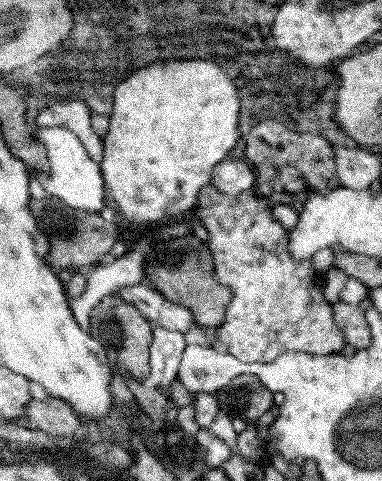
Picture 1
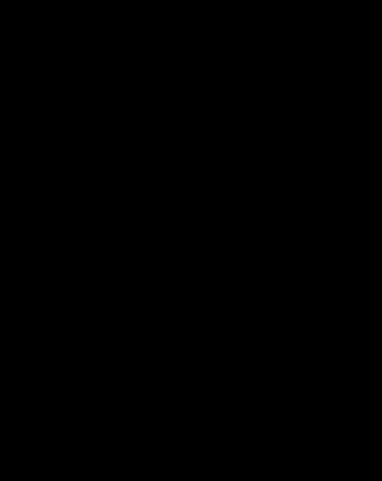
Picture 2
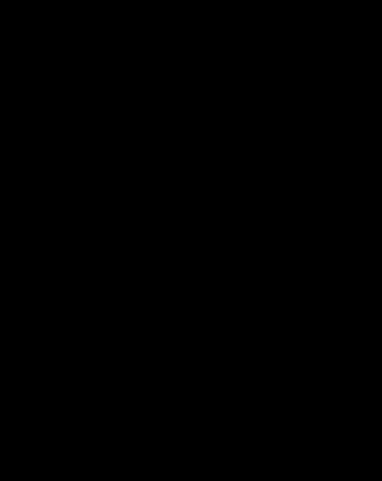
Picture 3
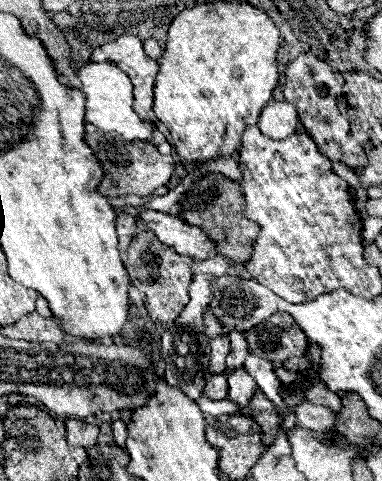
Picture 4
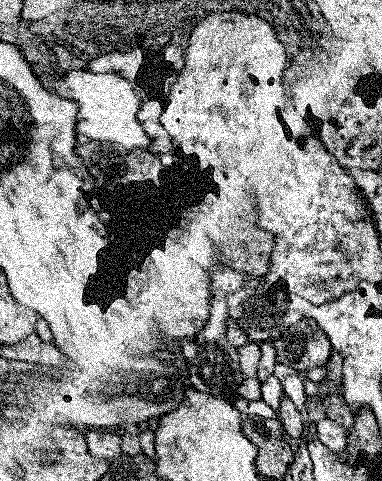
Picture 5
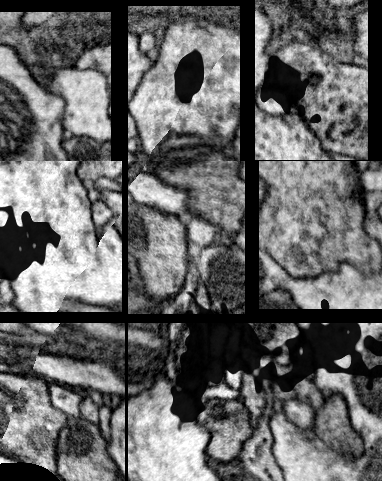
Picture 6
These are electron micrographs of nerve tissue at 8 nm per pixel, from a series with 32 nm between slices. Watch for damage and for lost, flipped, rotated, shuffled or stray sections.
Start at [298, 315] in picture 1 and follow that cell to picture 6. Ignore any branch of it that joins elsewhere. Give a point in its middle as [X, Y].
[312, 208]

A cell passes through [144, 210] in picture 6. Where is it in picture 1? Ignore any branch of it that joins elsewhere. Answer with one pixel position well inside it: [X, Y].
[124, 337]

